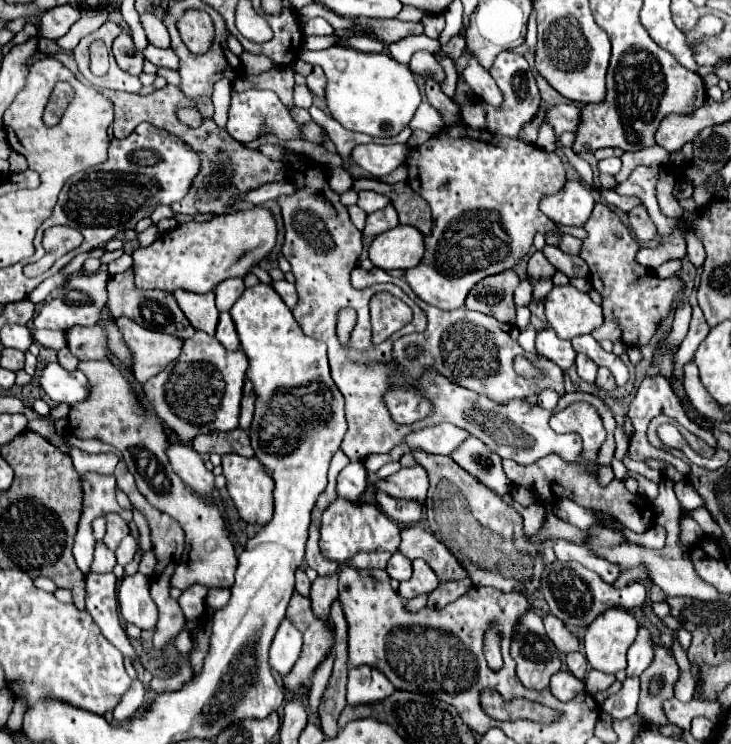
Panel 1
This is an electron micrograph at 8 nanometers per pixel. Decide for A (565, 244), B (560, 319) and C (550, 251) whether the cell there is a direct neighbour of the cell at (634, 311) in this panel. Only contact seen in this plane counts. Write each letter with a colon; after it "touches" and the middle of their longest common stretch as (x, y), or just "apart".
A: touches (580, 248)
B: touches (603, 319)
C: touches (587, 265)

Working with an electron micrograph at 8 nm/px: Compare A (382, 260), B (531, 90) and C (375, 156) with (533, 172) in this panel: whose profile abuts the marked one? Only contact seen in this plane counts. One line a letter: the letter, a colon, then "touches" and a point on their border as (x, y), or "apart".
A: touches (422, 256)
B: touches (500, 134)
C: touches (407, 155)

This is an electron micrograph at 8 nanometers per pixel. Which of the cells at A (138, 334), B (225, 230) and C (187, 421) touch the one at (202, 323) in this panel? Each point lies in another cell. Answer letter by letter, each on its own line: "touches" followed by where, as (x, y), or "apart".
A: apart
B: touches (191, 291)
C: touches (205, 332)

